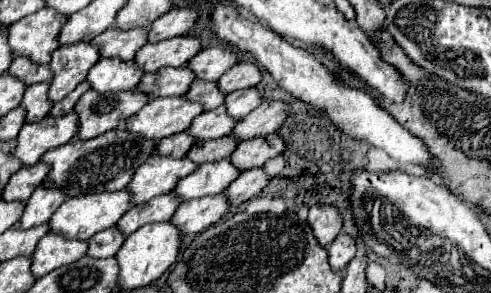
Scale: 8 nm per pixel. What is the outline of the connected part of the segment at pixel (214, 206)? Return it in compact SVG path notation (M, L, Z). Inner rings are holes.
M226 194L194 198L182 202L182 206L176 210L176 216L170 222L176 224L182 234L196 234L216 224L222 216L228 214L228 210L230 202Z

